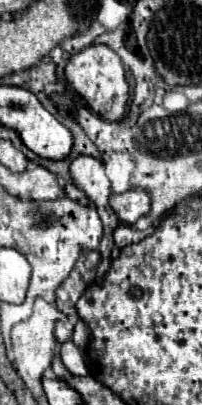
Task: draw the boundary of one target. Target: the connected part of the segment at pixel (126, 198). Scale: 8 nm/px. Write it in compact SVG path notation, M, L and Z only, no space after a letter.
M128 189L126 193L112 193L110 207L122 223L134 223L150 211L150 195L144 189Z

